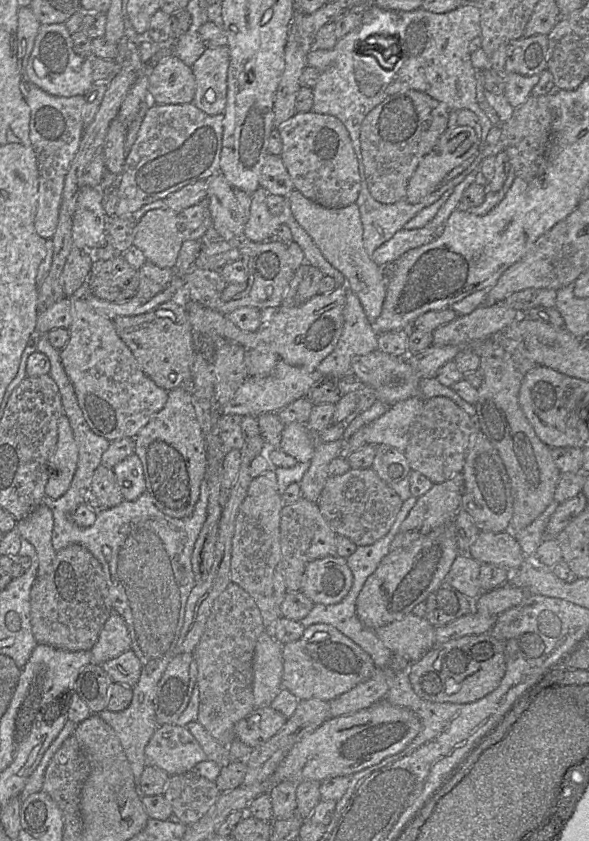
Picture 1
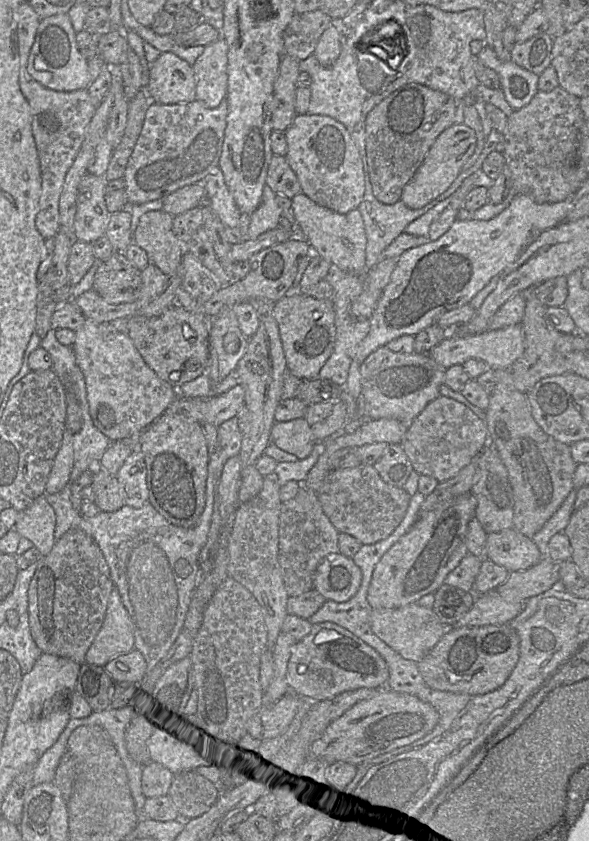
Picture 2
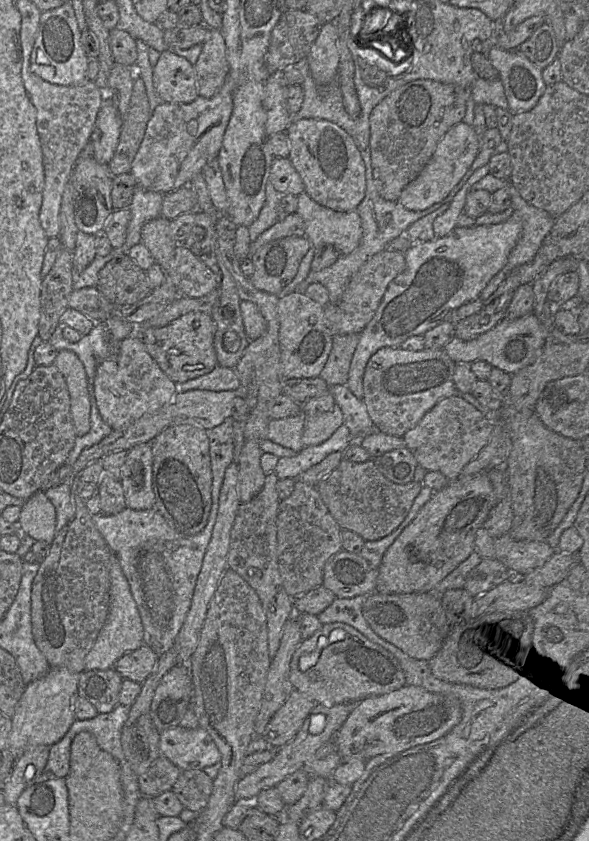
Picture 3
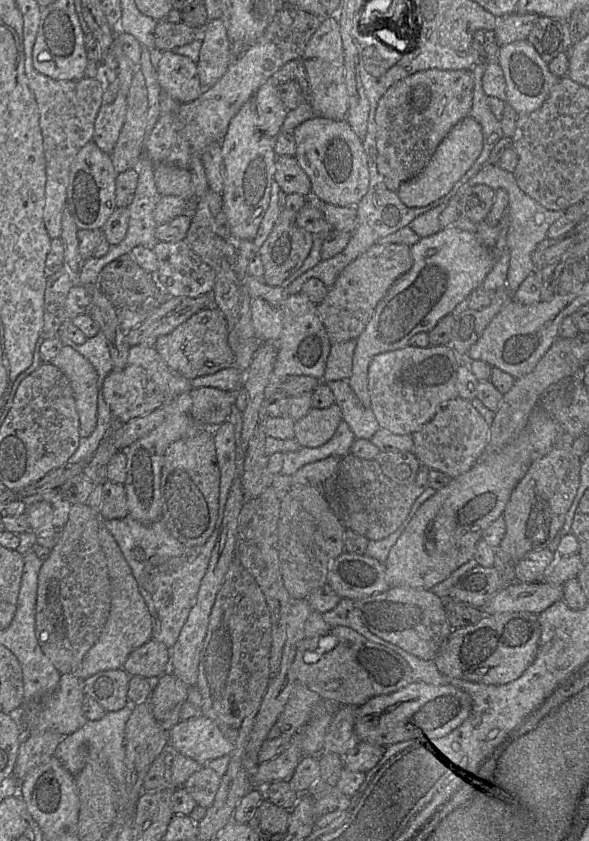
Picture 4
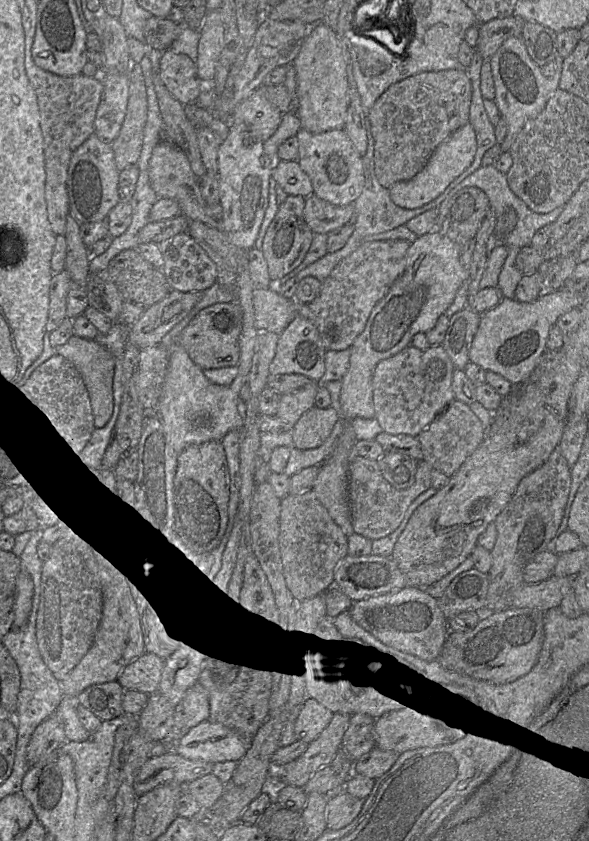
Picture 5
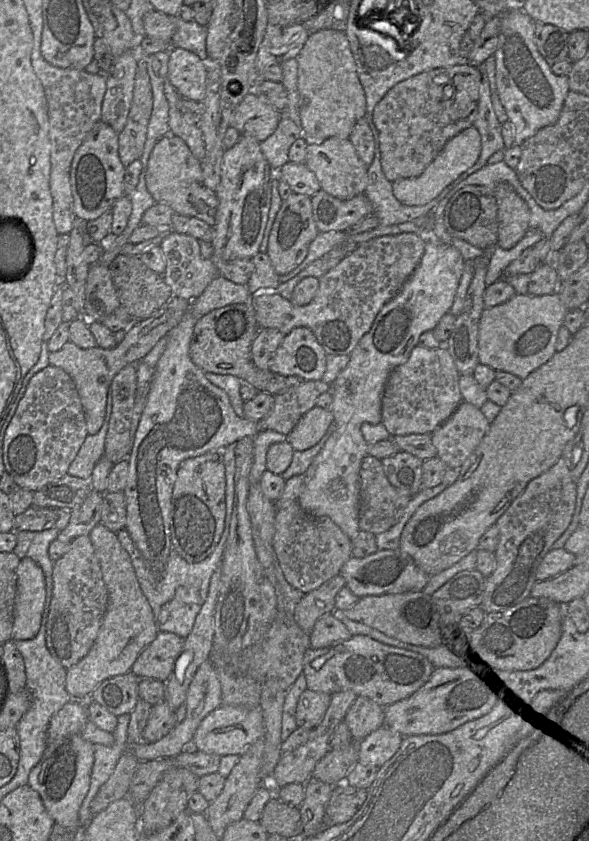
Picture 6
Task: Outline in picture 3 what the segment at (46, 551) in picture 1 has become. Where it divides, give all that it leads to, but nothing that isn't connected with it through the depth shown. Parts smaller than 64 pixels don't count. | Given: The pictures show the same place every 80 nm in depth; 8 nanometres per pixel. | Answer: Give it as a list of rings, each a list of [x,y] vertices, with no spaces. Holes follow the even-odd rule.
[[[38,491],[21,506],[19,531],[36,541],[52,543],[56,534],[56,511],[44,491]]]

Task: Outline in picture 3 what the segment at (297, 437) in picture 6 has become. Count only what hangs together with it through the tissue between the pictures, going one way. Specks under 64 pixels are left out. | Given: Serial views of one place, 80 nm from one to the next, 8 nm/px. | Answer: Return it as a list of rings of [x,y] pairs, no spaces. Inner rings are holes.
[[[335,404],[333,408],[317,416],[305,417],[302,433],[304,447],[316,446],[328,438],[343,425],[343,414]]]

